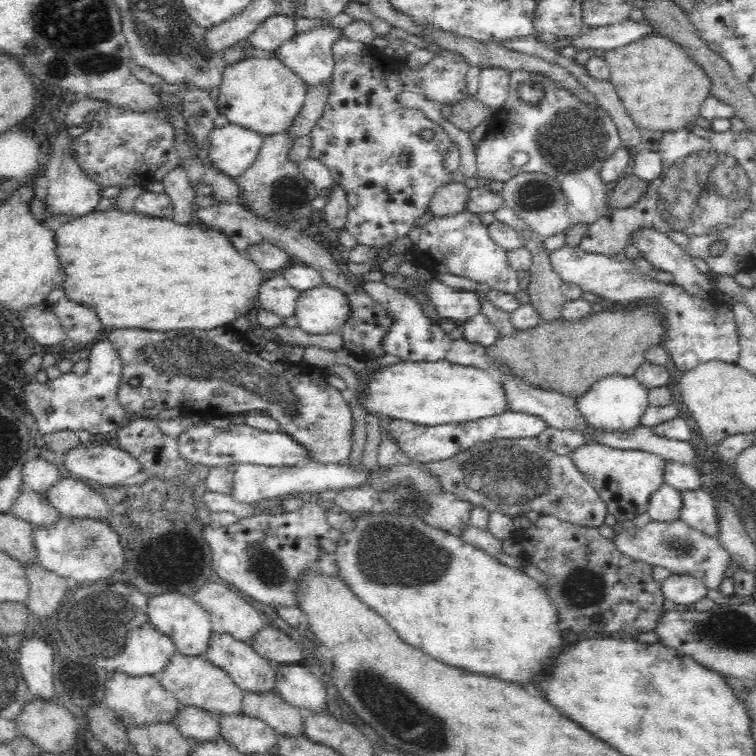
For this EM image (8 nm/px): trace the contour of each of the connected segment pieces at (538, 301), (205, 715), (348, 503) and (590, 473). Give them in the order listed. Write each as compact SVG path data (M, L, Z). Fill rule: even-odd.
M500 206L498 210L494 210L495 220L504 223L510 228L516 230L520 239L524 243L524 247L530 251L533 256L531 267L529 268L531 279L528 285L527 292L530 296L530 305L536 310L537 314L544 322L554 322L561 318L562 308L566 304L567 299L561 292L562 282L561 276L552 268L549 261L548 251L544 251L542 240L544 238L537 236L536 232L530 229L526 221L516 216L516 213L509 206Z
M180 706L173 723L192 743L213 741L221 737L217 715L196 707Z
M364 482L360 486L346 486L337 491L333 503L356 517L376 510L377 501L378 492L369 482Z
M593 442L574 448L570 454L576 468L596 489L606 505L606 512L619 520L632 520L646 512L650 494L664 484L664 459L661 456L638 450L607 447Z

